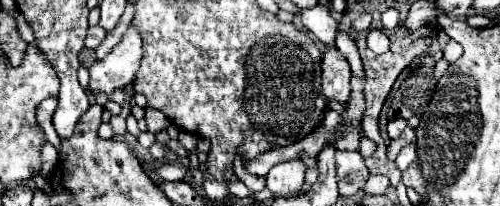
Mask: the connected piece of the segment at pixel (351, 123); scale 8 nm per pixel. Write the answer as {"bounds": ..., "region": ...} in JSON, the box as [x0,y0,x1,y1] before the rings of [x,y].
{"bounds":[246,29,366,177],"region":[[[338,29],[336,33],[336,47],[340,49],[340,53],[348,59],[350,67],[352,67],[352,93],[350,93],[350,101],[344,105],[344,111],[338,115],[334,111],[328,111],[328,115],[324,115],[324,123],[320,123],[320,127],[316,127],[306,139],[302,139],[300,143],[288,145],[288,147],[276,147],[266,151],[264,155],[260,155],[254,161],[246,163],[246,169],[258,177],[264,177],[274,165],[282,163],[282,161],[292,161],[292,159],[302,159],[302,157],[318,157],[320,147],[324,147],[324,143],[332,143],[336,149],[348,149],[348,151],[356,151],[358,149],[358,141],[360,141],[360,131],[362,131],[362,117],[366,111],[366,101],[364,101],[364,69],[362,69],[362,61],[358,55],[358,47],[352,40],[352,37],[344,31]]]}

